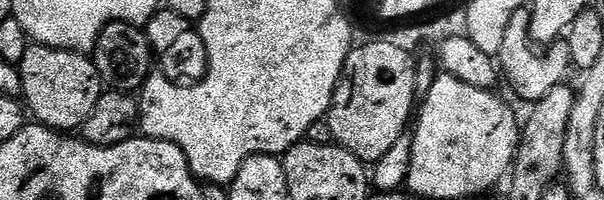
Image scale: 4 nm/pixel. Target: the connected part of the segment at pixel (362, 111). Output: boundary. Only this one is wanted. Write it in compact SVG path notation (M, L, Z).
M370 39L365 46L353 48L348 54L342 75L336 84L332 102L328 108L326 118L332 139L341 149L350 151L359 161L365 163L378 162L395 141L402 139L404 133L409 132L410 122L414 117L414 110L418 105L418 94L414 75L417 62L413 54L394 47L383 39Z

